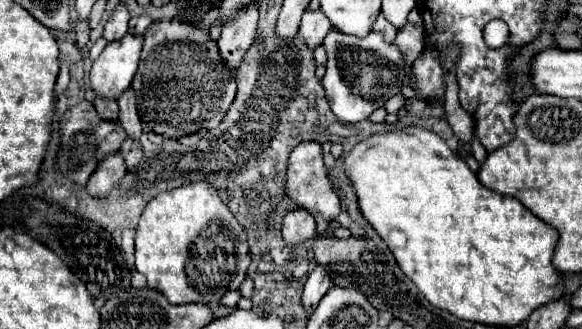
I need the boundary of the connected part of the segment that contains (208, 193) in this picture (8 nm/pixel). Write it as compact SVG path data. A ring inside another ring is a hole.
M197 182L175 188L171 192L163 192L155 196L137 226L135 236L135 268L147 278L147 286L151 290L161 292L171 304L211 304L217 302L223 294L237 290L245 280L245 272L249 266L249 246L245 240L243 228L237 224L235 216L217 196L217 190L211 184Z

